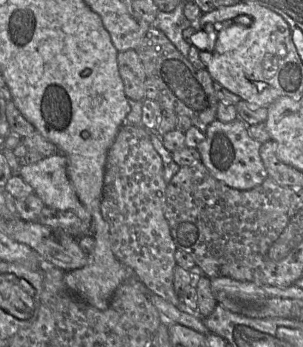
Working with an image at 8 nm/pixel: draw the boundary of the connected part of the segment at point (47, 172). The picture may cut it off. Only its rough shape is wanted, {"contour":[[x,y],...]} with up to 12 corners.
{"contour":[[65,155],[23,164],[19,176],[46,207],[92,216],[69,180]]}

